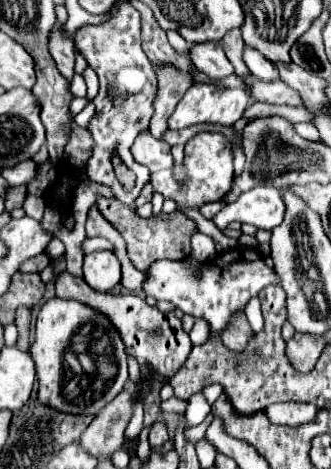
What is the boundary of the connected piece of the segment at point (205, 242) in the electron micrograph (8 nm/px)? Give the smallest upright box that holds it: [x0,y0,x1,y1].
[191,230,217,262]

